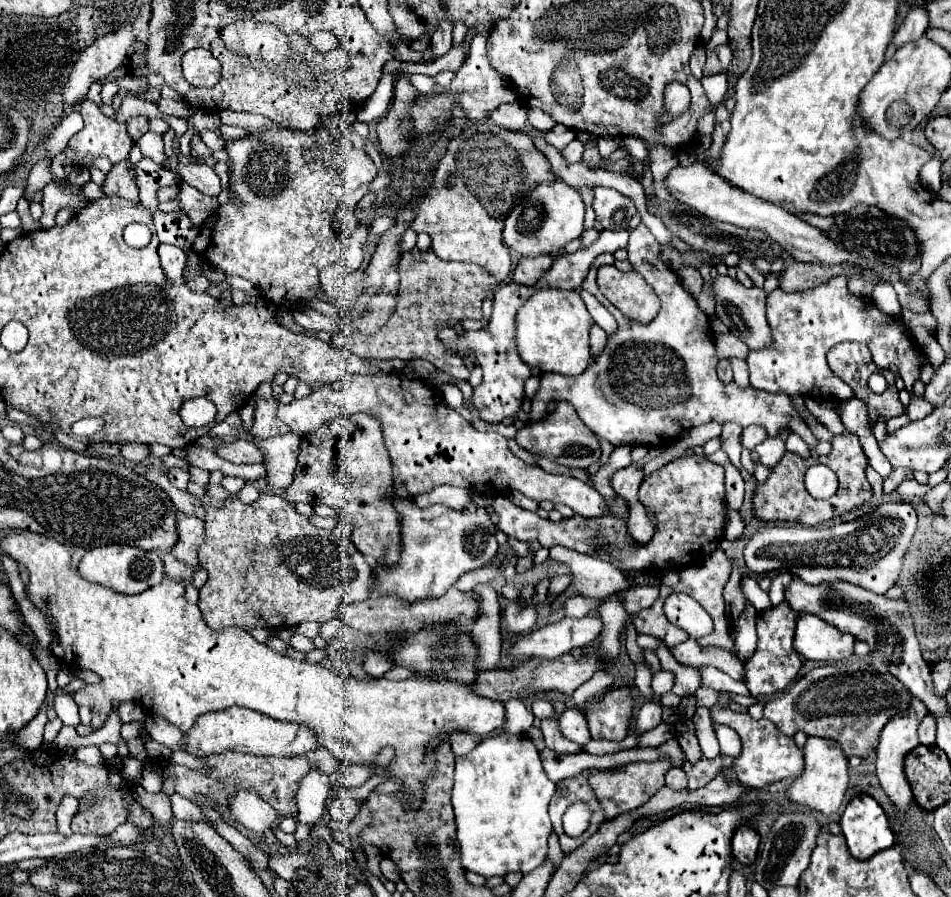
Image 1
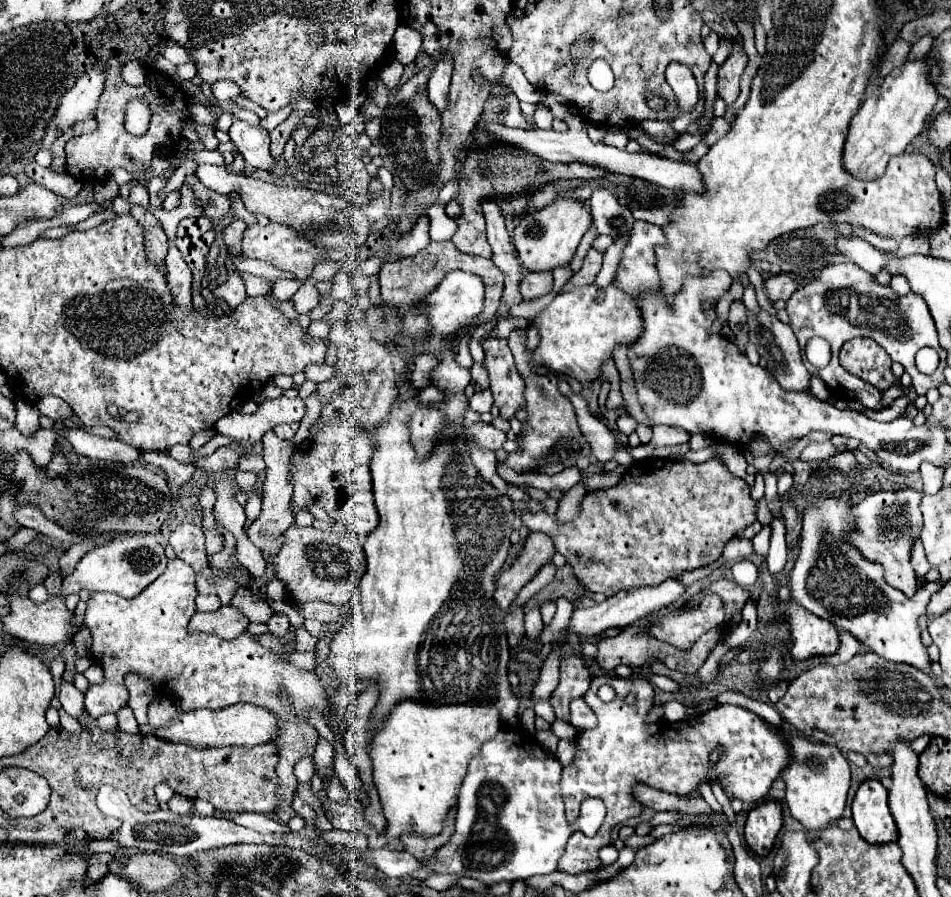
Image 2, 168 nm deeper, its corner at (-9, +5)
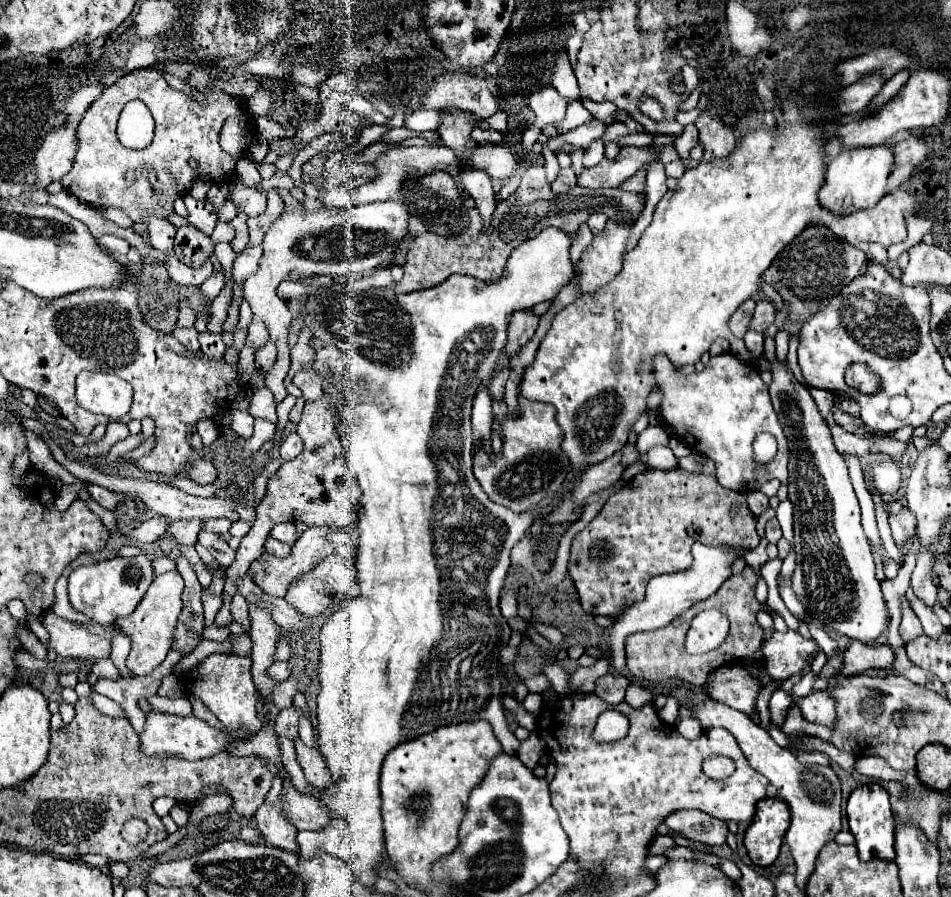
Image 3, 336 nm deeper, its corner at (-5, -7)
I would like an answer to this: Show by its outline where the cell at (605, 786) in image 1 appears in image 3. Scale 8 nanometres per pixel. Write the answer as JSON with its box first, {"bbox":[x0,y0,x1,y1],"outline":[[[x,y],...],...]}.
{"bbox":[657,810,727,844],"outline":[[[677,810],[669,814],[657,828],[657,834],[685,836],[701,844],[723,844],[727,838],[727,824],[723,820],[711,818],[701,810]]]}

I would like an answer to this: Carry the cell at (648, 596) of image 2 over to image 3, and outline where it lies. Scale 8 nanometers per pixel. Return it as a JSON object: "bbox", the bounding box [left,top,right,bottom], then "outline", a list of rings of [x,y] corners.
{"bbox":[609,542,747,672],"outline":[[[699,542],[693,544],[693,566],[685,572],[675,572],[675,574],[661,574],[655,576],[649,586],[647,586],[647,598],[643,602],[635,602],[631,606],[627,606],[619,616],[615,616],[613,624],[609,626],[609,648],[610,652],[610,671],[621,672],[626,667],[626,658],[624,652],[625,638],[629,634],[637,634],[637,632],[651,632],[657,628],[667,626],[673,618],[677,618],[679,614],[683,614],[687,608],[691,608],[695,602],[701,602],[705,598],[709,598],[711,594],[715,594],[721,586],[721,582],[725,582],[725,578],[731,576],[731,564],[735,562],[735,558],[739,554],[745,554],[747,550],[741,548],[709,548],[703,546]]]}

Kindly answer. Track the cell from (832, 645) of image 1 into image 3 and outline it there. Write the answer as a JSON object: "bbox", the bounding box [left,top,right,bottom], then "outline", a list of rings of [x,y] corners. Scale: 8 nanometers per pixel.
{"bbox":[761,630,817,680],"outline":[[[795,630],[773,632],[761,652],[761,664],[775,680],[789,680],[795,674],[803,674],[807,664],[813,662],[817,642],[803,638]]]}

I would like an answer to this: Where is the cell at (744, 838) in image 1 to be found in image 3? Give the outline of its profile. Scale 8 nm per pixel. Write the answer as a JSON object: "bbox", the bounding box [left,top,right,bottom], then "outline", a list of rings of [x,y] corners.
{"bbox":[745,798,789,866],"outline":[[[763,798],[757,804],[755,818],[745,832],[745,848],[757,866],[771,866],[789,828],[789,810],[779,798]]]}

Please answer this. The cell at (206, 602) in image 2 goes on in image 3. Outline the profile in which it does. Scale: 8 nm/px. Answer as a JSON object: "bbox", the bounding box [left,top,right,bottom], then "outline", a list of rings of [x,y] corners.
{"bbox":[203,626,229,642],"outline":[[[205,626],[203,628],[203,638],[205,640],[215,640],[215,642],[221,642],[221,640],[227,640],[229,638],[229,630],[223,628],[223,626]]]}

